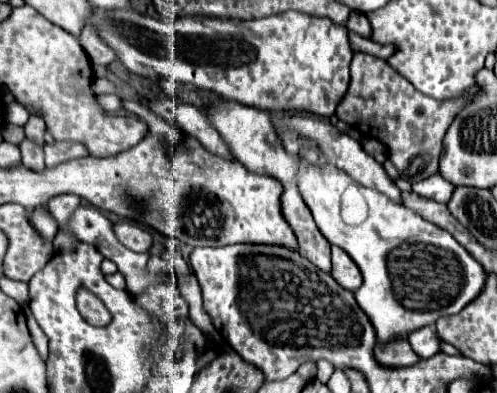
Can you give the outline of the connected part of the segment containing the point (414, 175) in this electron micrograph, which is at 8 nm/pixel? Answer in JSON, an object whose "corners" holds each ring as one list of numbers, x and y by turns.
{"corners":[[355,52,351,62,351,84,345,100,337,106,337,118,347,122,371,138,383,142,389,150,389,160,395,164,403,180,411,184,421,182,437,172,439,156,443,148,443,136,453,120,453,116,465,106,471,94,477,90,473,86,461,96,461,100,439,102,417,92,401,74,393,72,389,64,377,56]]}

